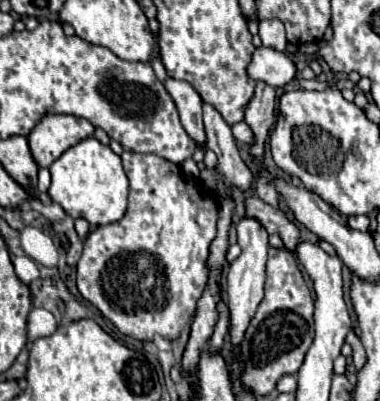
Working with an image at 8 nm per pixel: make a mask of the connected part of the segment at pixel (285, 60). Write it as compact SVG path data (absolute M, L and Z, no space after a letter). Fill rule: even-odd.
M256 48L248 74L254 80L262 80L274 88L282 88L296 76L296 64L286 52L274 48Z

